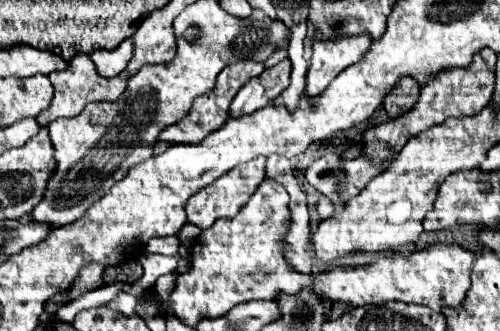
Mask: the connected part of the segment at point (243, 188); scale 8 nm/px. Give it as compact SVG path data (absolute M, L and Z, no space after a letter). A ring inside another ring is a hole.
M254 158L248 164L234 166L234 170L230 170L228 174L224 174L222 178L218 178L210 186L202 188L198 194L194 194L188 200L188 206L186 206L188 222L198 226L198 228L210 228L218 218L226 218L226 216L232 218L232 216L236 216L238 210L250 200L250 196L260 186L262 174L264 174L264 162L266 162L266 158Z

